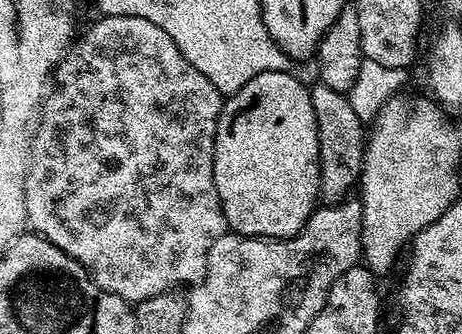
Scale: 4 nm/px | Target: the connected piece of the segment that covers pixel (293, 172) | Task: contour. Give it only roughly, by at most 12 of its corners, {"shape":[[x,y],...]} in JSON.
{"shape":[[292,73],[225,97],[227,229],[286,240],[320,200],[316,114]]}

